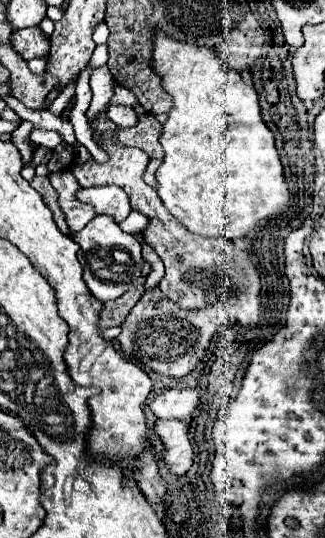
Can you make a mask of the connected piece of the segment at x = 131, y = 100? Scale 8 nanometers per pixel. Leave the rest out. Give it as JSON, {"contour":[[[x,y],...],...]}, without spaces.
{"contour":[[[114,86],[114,94],[112,94],[112,98],[110,98],[110,106],[112,106],[112,104],[124,104],[124,106],[136,108],[136,106],[138,106],[138,100],[136,100],[136,96],[134,96],[128,88],[124,88],[124,86]]]}

